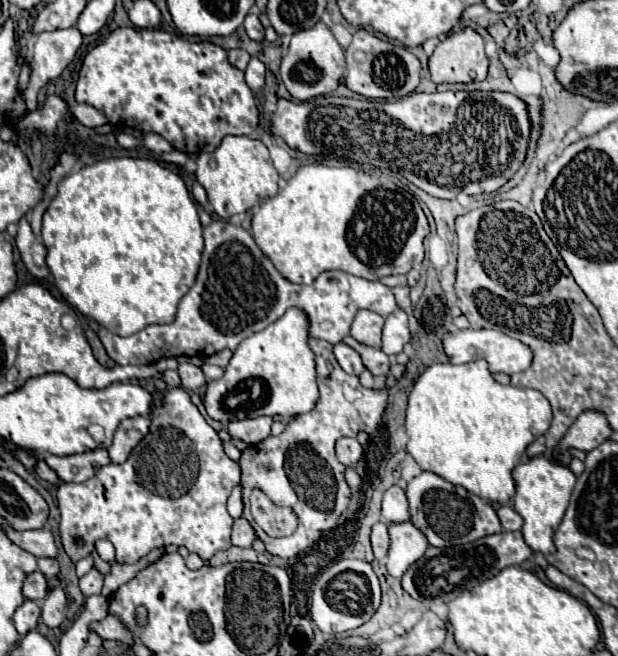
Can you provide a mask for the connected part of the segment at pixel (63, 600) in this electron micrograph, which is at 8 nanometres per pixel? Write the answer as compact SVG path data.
M60 586L52 588L42 604L42 620L48 628L58 628L64 622L64 610L66 610L68 598Z

